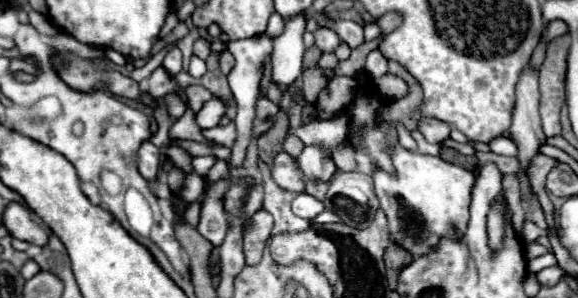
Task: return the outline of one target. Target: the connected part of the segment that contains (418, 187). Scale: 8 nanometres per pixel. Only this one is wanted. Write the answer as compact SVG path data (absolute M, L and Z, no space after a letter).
M401 145L391 149L391 161L395 173L375 167L373 181L377 197L381 199L381 209L389 221L389 235L397 245L407 249L413 257L419 257L431 251L431 247L437 247L441 237L455 237L455 229L465 233L471 183L475 183L475 175L469 169L447 163L441 157L403 149Z

